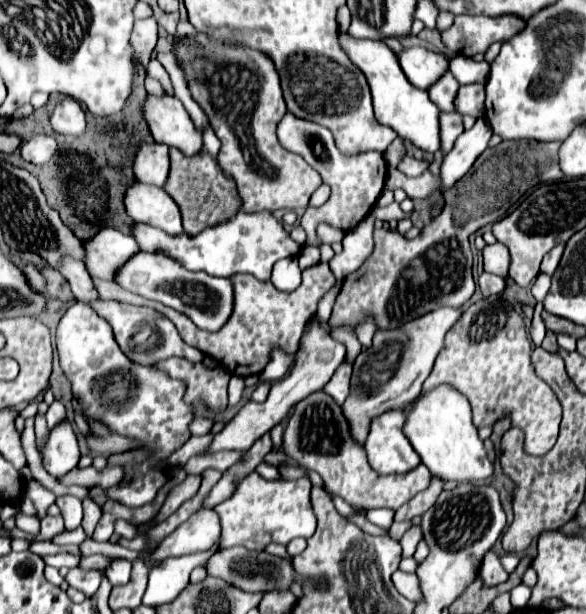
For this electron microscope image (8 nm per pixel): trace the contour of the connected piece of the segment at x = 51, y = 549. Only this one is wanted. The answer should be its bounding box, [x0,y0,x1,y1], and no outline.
[29,542,79,556]

